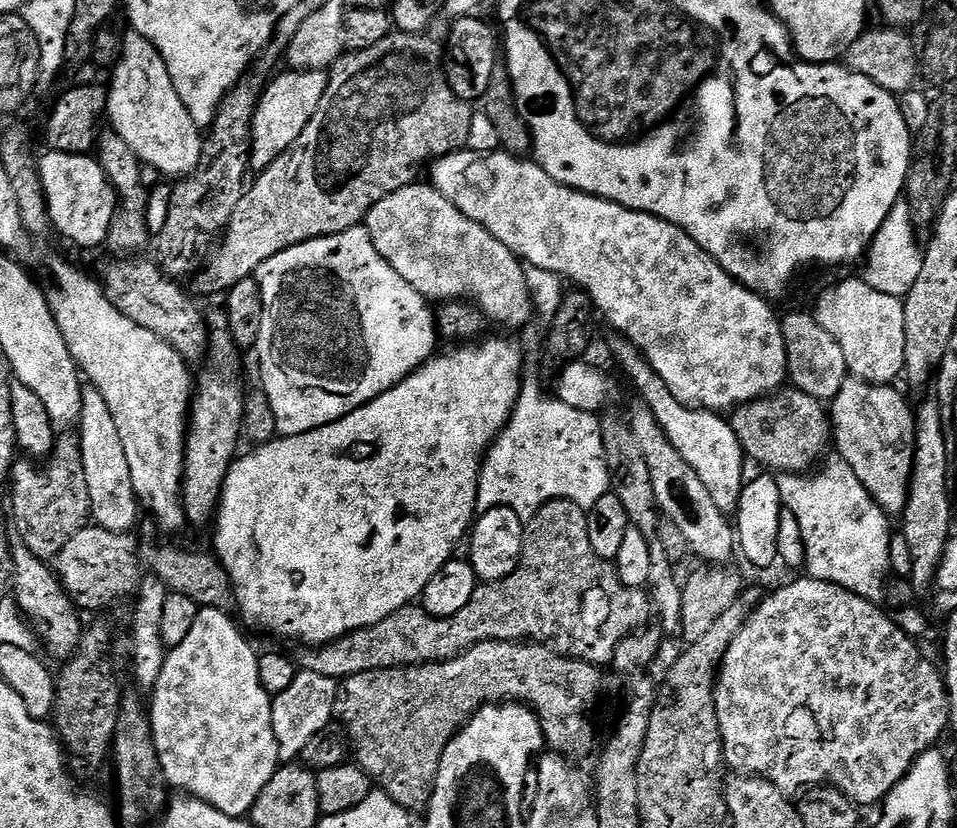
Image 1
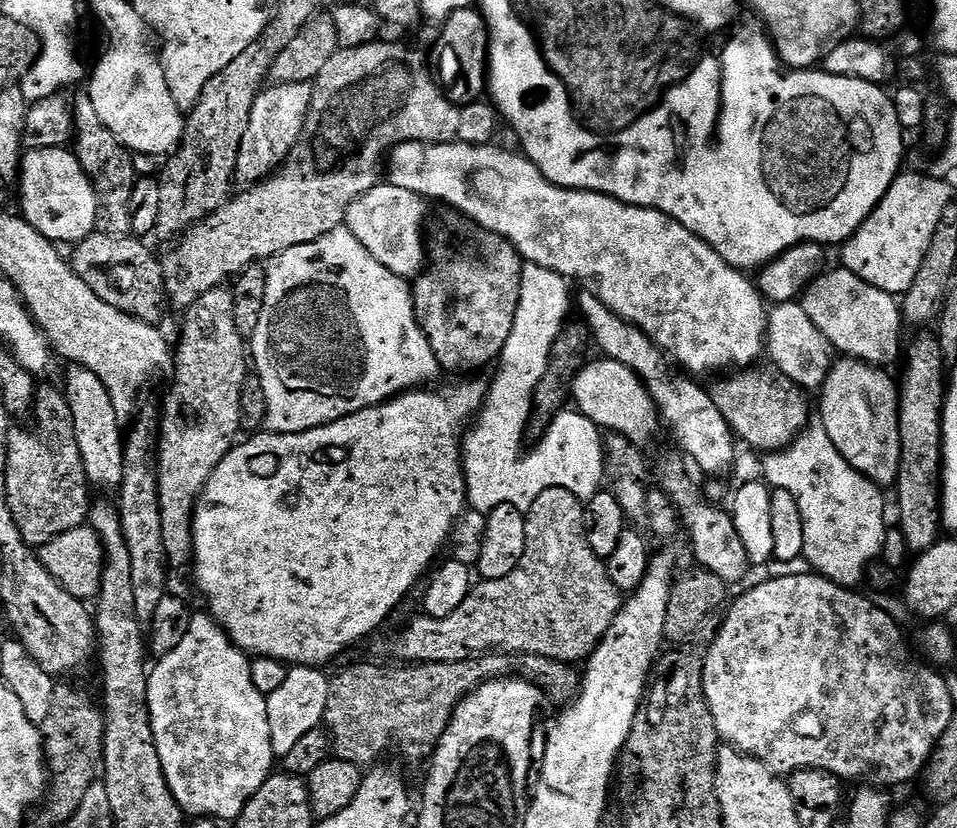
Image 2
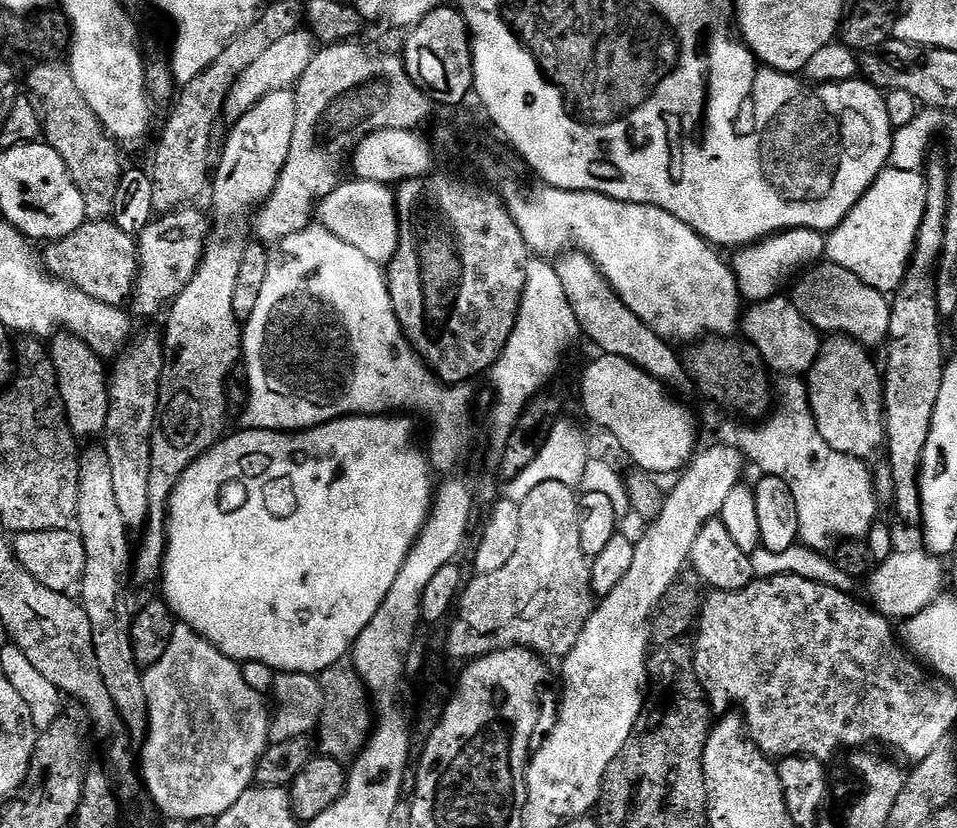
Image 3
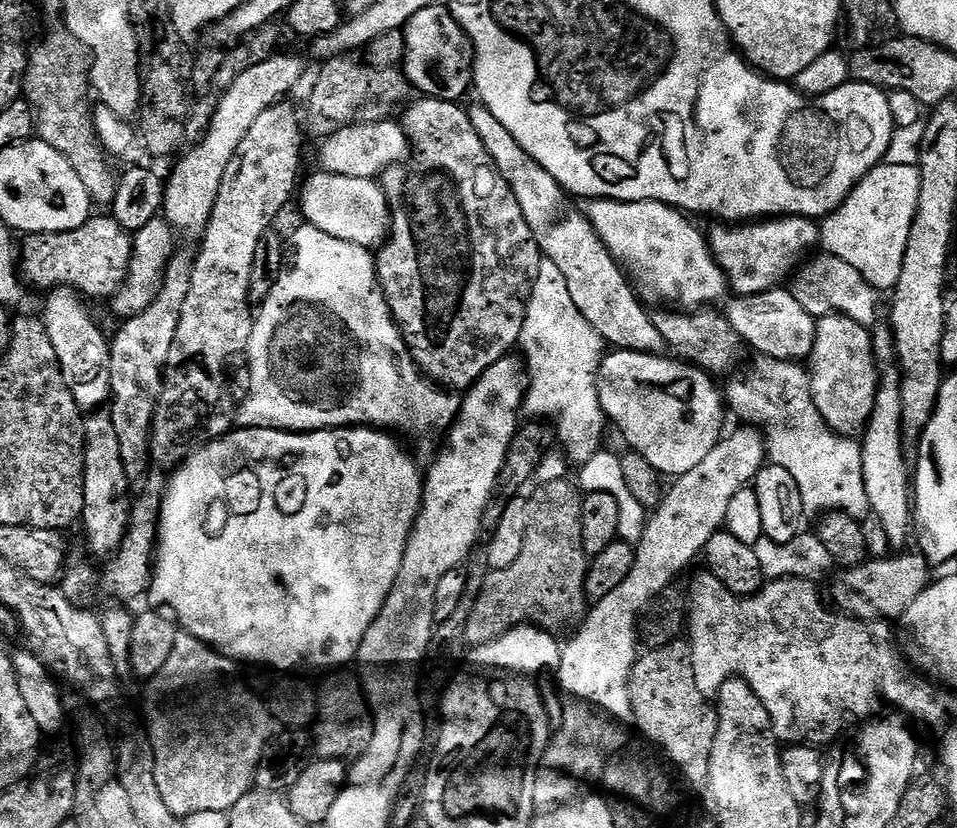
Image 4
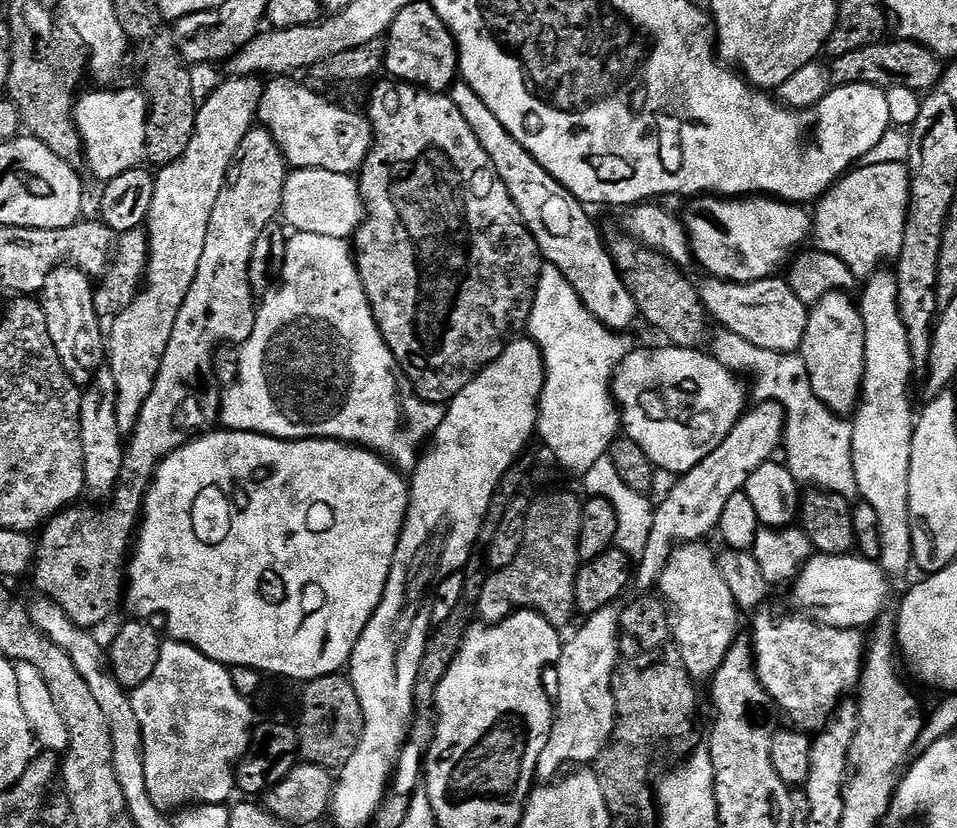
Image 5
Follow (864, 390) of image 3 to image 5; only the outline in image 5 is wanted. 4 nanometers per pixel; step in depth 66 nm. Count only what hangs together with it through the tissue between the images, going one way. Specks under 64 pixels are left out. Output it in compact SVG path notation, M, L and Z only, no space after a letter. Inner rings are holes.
M828 292L817 304L811 305L799 355L806 362L810 386L814 394L831 412L845 418L855 413L864 380L866 330L857 303L851 295Z

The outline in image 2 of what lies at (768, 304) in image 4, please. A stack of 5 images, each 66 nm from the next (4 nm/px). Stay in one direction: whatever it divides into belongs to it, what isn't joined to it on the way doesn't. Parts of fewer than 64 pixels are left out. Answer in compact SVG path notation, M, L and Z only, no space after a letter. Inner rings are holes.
M803 303L777 304L768 312L768 335L766 337L771 363L786 378L790 378L797 386L805 390L823 388L834 363L832 343L810 322Z

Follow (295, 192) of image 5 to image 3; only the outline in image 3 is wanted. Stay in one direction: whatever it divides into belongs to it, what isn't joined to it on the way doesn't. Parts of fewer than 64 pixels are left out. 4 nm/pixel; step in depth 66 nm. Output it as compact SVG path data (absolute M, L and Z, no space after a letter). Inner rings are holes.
M359 178L354 182L341 183L318 208L319 219L324 219L323 227L344 242L350 242L356 250L361 250L372 261L379 264L391 263L400 248L402 220L398 218L398 198L387 184L370 182Z

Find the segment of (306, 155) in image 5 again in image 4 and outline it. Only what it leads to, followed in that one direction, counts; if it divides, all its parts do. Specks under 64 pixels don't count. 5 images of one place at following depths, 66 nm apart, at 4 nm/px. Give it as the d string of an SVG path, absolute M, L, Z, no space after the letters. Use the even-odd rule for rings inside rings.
M391 119L377 120L375 124L349 124L335 129L336 132L320 148L320 165L323 171L332 173L333 176L346 178L364 178L376 180L387 168L393 167L409 155L408 139L403 127L399 123L392 124Z

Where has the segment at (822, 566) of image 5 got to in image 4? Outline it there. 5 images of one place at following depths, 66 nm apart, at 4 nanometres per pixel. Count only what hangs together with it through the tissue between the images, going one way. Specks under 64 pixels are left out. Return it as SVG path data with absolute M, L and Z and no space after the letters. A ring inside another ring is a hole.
M896 554L891 558L869 558L859 568L841 571L841 576L832 584L831 603L843 615L855 616L858 620L899 621L910 602L914 602L914 598L918 598L918 594L922 594L922 590L930 583L930 565L923 556L900 555L904 554Z

